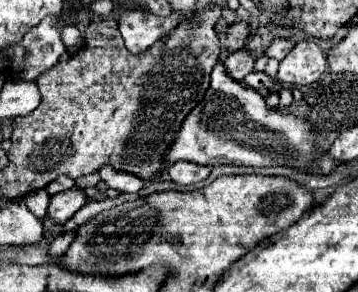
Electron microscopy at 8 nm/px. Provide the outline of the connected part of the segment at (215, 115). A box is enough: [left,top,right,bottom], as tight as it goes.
[162,57,336,175]

